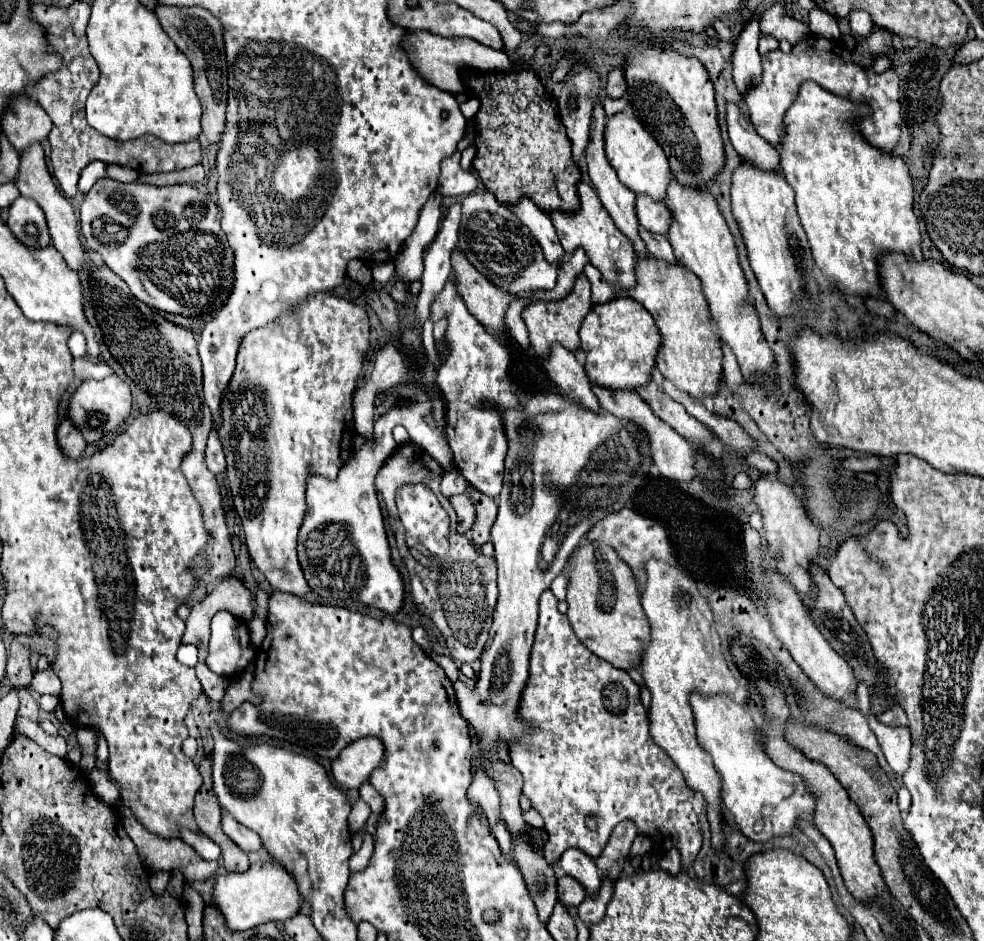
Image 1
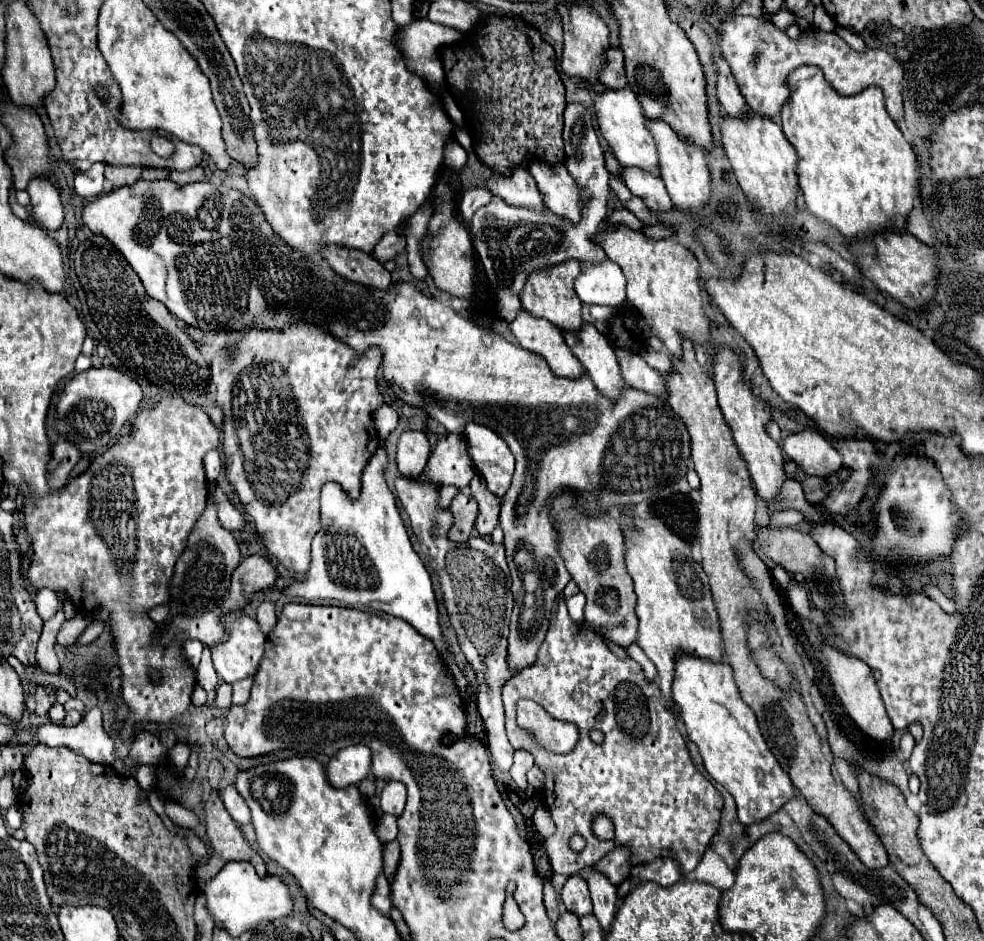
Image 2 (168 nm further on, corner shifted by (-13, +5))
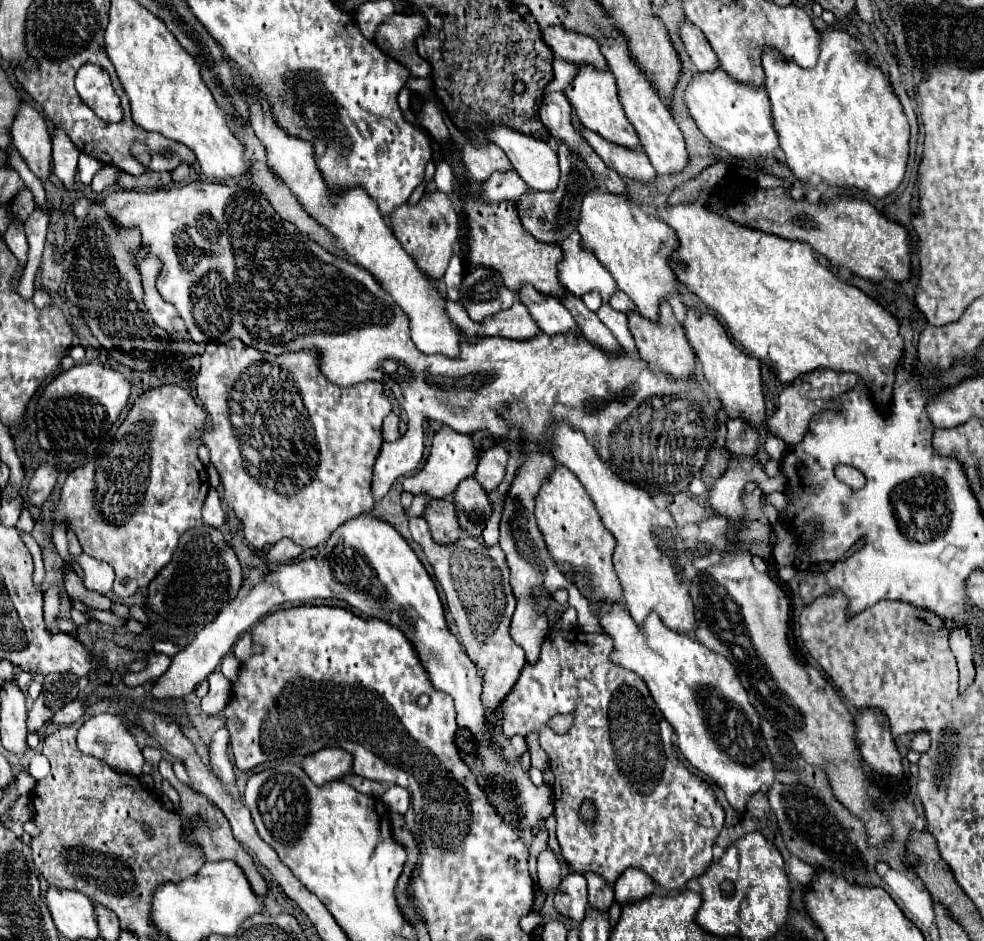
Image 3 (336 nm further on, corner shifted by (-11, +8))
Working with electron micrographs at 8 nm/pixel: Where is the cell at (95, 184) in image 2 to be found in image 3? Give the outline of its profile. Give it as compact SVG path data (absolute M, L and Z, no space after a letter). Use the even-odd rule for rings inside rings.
M80 154L80 160L78 160L78 174L80 174L80 182L82 184L90 184L94 174L102 168L102 162L94 160L92 156L86 156L86 154Z

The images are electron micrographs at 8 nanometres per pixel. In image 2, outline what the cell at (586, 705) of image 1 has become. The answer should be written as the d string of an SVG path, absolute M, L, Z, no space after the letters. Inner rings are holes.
M562 599L558 603L556 619L550 623L548 635L540 645L536 661L528 669L522 669L514 679L510 679L504 685L502 697L504 697L504 709L506 709L506 733L512 747L530 751L534 755L536 765L546 775L544 799L556 823L556 833L544 841L544 851L556 873L572 875L584 867L592 867L616 847L630 849L632 865L650 863L658 857L668 857L678 861L680 873L684 877L690 871L694 871L704 851L718 835L724 801L722 801L722 795L716 791L716 787L694 767L688 755L684 737L676 727L676 717L670 711L668 701L662 699L658 683L646 681L642 667L634 659L616 657L610 651L610 647L604 643L604 639L600 639L590 629L584 629L582 625L574 623ZM518 699L532 699L538 705L542 705L552 719L574 723L580 733L576 747L566 755L558 755L540 747L534 735L518 727L516 723ZM590 729L600 729L604 733L604 741L600 745L594 745L592 739L588 737ZM596 813L604 813L614 821L616 837L612 841L600 841L592 835L590 823ZM574 833L580 833L586 839L586 847L582 853L574 853L568 847L568 839Z

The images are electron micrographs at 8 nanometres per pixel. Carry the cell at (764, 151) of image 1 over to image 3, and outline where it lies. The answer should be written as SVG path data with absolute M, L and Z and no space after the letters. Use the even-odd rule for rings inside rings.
M686 22L680 26L680 36L682 36L682 40L686 44L686 52L690 54L698 72L712 72L720 66L718 56L712 52L712 46L708 44L708 40L704 38L704 34L698 28L694 28L692 24Z

